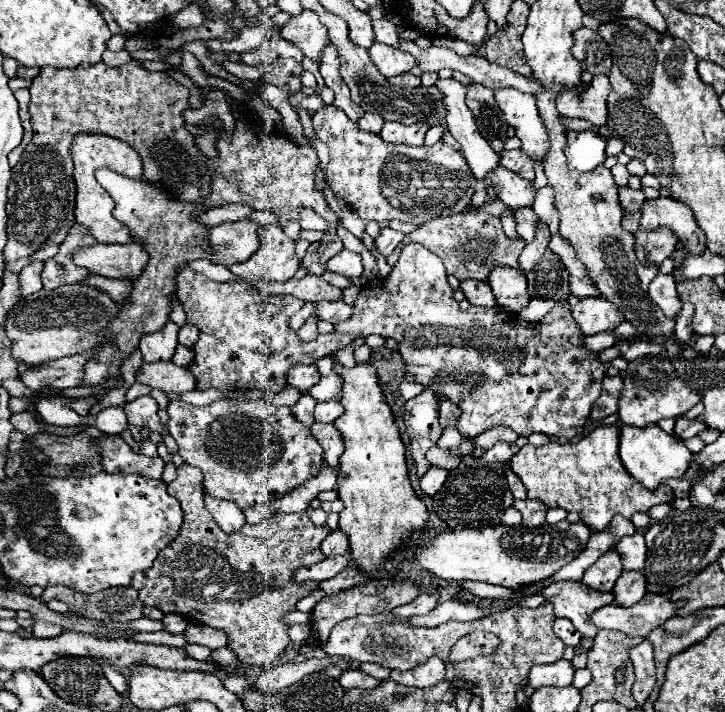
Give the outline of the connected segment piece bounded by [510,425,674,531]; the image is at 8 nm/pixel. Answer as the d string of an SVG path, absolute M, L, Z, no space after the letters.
M598 425L596 429L592 429L586 437L582 437L578 443L546 443L540 447L532 447L532 445L524 445L510 461L510 469L522 479L522 483L528 489L528 499L540 499L542 503L546 503L548 507L562 507L566 511L576 511L582 521L592 529L592 531L602 531L604 527L608 527L608 523L612 521L612 517L616 513L624 515L624 517L632 517L634 513L646 513L650 507L658 505L658 503L668 503L672 501L672 493L668 493L668 487L658 487L654 491L644 489L642 483L638 483L628 471L626 467L620 463L620 455L618 455L618 445L620 445L620 429L618 425Z

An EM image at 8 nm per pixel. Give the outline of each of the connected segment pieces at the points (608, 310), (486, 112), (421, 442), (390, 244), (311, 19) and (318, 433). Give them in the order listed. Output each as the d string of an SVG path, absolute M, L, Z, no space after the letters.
M600 297L578 299L572 305L572 317L576 319L584 335L612 331L624 321L624 313L614 303Z
M478 83L466 87L466 105L474 113L476 125L482 133L482 137L490 143L490 147L500 155L504 151L504 143L508 139L506 129L508 123L504 123L504 115L500 115L500 109L494 101L494 91L486 89Z
M422 393L406 401L404 423L410 435L412 457L416 461L416 475L422 477L432 467L426 461L426 451L434 447L442 435L442 427L438 423L438 397Z
M384 227L382 233L378 235L378 239L376 239L374 243L376 243L378 251L380 251L384 257L388 257L402 239L404 239L404 235L402 235L400 231L394 231L394 229L390 229L390 227Z
M302 11L300 15L294 15L288 21L288 25L284 25L280 35L286 41L298 45L302 49L304 57L308 57L316 63L320 63L322 49L328 45L326 29L314 11Z
M314 423L312 425L312 437L322 445L324 461L328 463L328 467L336 469L338 459L344 451L344 443L342 443L340 433L336 431L336 427L334 425L324 425L324 423Z

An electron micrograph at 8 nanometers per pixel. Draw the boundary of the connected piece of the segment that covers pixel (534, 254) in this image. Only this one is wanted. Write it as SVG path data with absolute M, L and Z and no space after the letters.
M542 225L542 227L536 231L532 243L528 243L528 245L524 247L524 251L522 251L520 259L518 259L524 273L528 273L528 271L540 261L540 257L542 257L544 251L546 251L546 247L548 247L548 227Z

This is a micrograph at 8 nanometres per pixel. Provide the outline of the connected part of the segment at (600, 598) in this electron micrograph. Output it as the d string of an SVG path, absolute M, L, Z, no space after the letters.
M560 581L542 591L542 597L554 605L556 617L568 617L584 637L596 637L598 627L592 627L592 611L614 601L612 591L600 593L584 583Z

